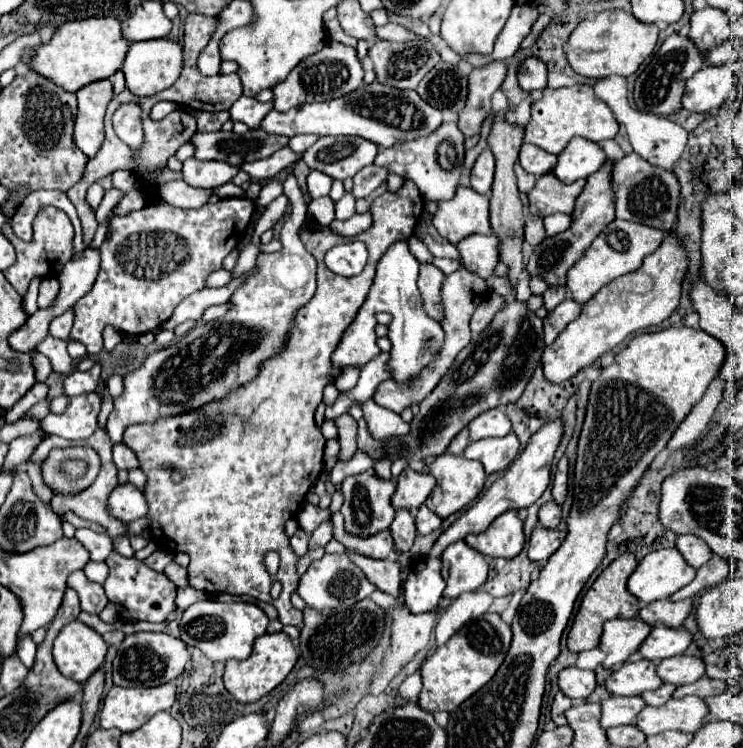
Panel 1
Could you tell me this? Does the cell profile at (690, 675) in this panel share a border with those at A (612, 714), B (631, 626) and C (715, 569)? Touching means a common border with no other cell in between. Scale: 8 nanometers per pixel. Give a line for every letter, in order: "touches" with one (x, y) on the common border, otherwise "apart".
A: apart
B: apart
C: apart

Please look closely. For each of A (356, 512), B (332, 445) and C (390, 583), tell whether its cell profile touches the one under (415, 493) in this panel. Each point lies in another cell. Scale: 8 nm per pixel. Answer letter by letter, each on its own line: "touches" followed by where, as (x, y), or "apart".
A: touches (392, 495)
B: apart
C: apart

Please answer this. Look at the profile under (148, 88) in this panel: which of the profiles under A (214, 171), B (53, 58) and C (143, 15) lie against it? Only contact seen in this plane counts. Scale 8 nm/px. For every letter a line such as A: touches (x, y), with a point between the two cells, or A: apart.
A: apart
B: touches (125, 56)
C: touches (148, 39)

